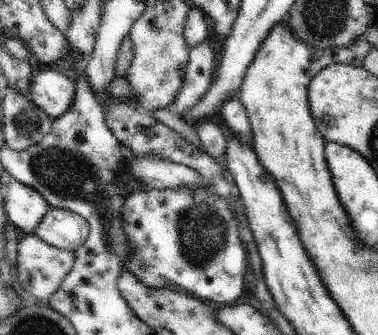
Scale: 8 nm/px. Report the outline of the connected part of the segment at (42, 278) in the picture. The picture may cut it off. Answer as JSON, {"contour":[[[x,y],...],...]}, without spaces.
{"contour":[[[21,235],[18,242],[17,270],[23,288],[39,299],[39,303],[47,304],[49,298],[61,286],[63,279],[73,268],[76,251],[63,250],[41,240],[37,235]]]}

